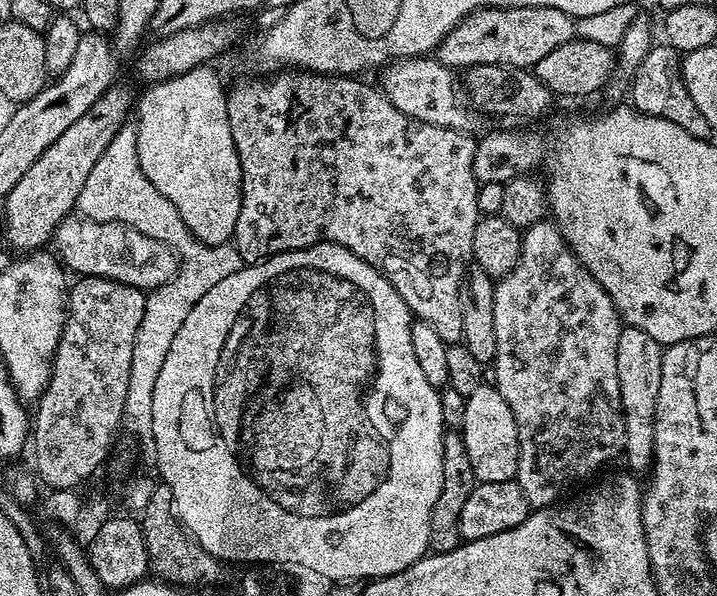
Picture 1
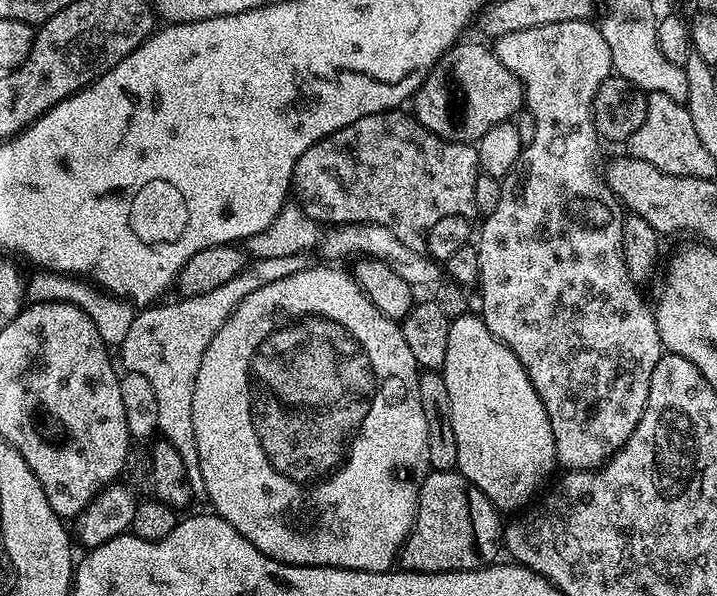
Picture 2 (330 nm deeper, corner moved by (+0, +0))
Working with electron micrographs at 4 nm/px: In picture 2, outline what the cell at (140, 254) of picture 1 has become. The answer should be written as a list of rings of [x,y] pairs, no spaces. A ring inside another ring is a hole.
[[[337,224],[329,227],[321,235],[318,243],[318,251],[325,256],[328,262],[351,261],[353,258],[367,258],[377,260],[390,266],[390,270],[395,270],[405,282],[410,282],[417,289],[435,286],[441,283],[442,268],[437,261],[424,252],[414,250],[406,246],[406,242],[398,242],[397,236],[391,230],[386,230],[386,226],[377,224]]]

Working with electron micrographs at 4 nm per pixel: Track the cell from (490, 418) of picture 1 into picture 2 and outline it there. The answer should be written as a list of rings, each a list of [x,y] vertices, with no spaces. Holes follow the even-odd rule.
[[[469,314],[455,317],[450,323],[442,375],[446,390],[450,390],[450,414],[458,442],[456,468],[460,475],[478,486],[501,513],[523,509],[557,463],[554,430],[550,430],[546,406],[538,398],[522,362],[490,334],[479,315]]]

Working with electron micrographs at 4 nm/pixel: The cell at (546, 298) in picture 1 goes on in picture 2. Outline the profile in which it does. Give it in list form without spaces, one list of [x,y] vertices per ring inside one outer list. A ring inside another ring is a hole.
[[[571,20],[570,22],[554,22],[553,24],[539,24],[533,28],[519,28],[513,32],[508,31],[506,34],[495,37],[494,51],[498,62],[502,62],[502,66],[506,66],[506,70],[510,70],[510,74],[514,74],[520,79],[520,85],[524,87],[524,104],[526,108],[532,111],[532,140],[525,143],[523,150],[520,151],[518,162],[514,162],[514,166],[510,170],[510,174],[505,176],[502,181],[502,199],[498,201],[498,210],[494,210],[489,216],[483,217],[482,223],[478,228],[478,243],[475,245],[476,253],[478,254],[478,262],[480,263],[480,279],[478,281],[478,289],[480,288],[480,309],[479,315],[482,317],[485,326],[490,330],[490,334],[494,334],[494,338],[498,338],[501,342],[512,351],[518,358],[518,362],[522,362],[522,366],[526,370],[526,374],[530,378],[530,382],[534,386],[534,390],[538,394],[538,398],[542,398],[542,402],[546,406],[546,414],[550,418],[550,430],[554,430],[554,446],[556,447],[556,463],[561,469],[575,470],[577,472],[587,472],[595,470],[608,463],[624,443],[630,438],[630,434],[634,434],[634,430],[638,426],[638,422],[644,413],[644,407],[648,401],[650,394],[650,378],[654,374],[654,366],[658,366],[662,355],[662,345],[660,335],[658,334],[658,326],[656,325],[656,313],[646,301],[640,297],[641,289],[630,278],[630,274],[626,270],[626,262],[622,254],[622,226],[624,225],[625,209],[617,200],[614,193],[610,191],[607,183],[595,172],[596,168],[596,135],[598,129],[592,118],[592,103],[598,94],[598,86],[602,86],[602,82],[607,76],[613,75],[612,59],[610,58],[610,46],[606,46],[606,38],[602,38],[599,27],[595,23],[587,20]]]

